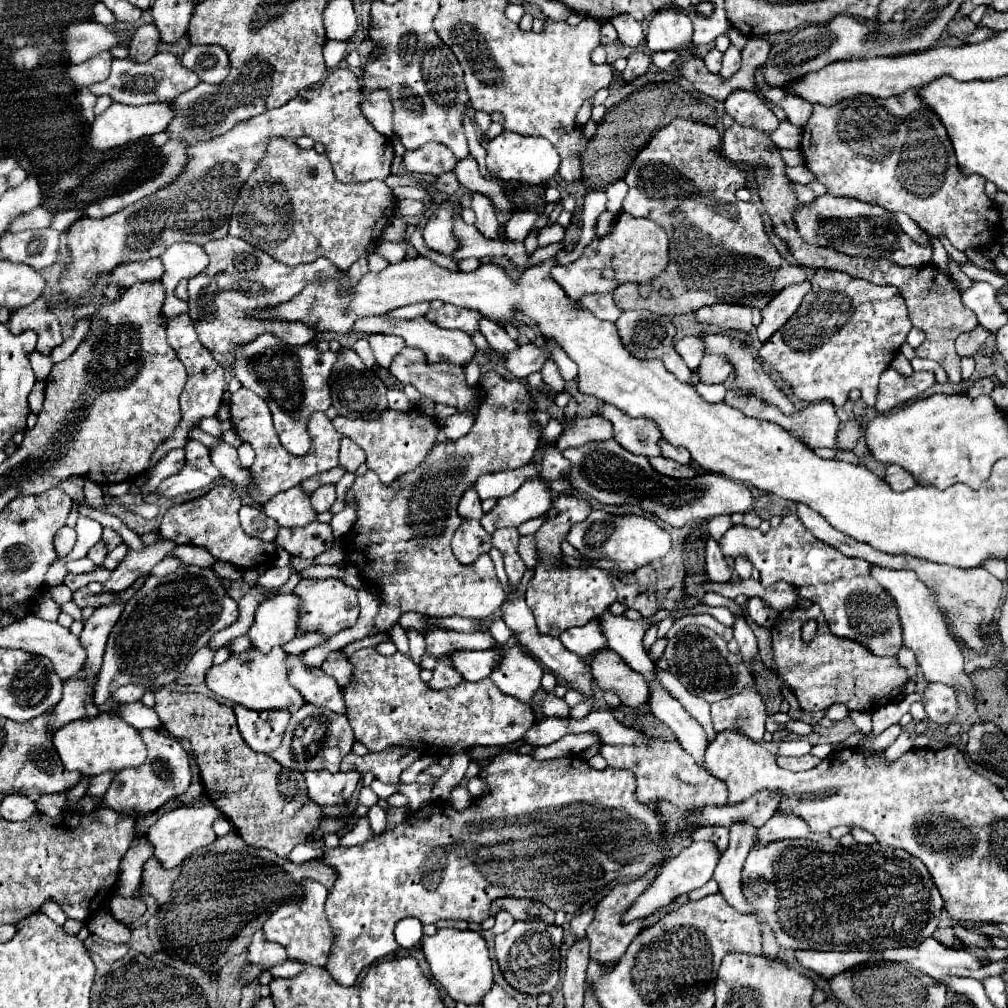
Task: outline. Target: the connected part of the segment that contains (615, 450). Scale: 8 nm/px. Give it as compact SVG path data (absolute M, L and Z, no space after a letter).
M614 439L594 441L594 443L586 443L582 447L564 449L562 455L570 461L566 479L570 479L570 485L574 487L574 491L586 493L602 505L618 505L618 507L620 505L638 505L642 511L660 517L664 523L668 523L672 527L684 527L686 523L696 521L696 519L712 519L716 515L732 515L736 511L746 513L752 507L752 491L748 487L744 487L742 483L726 479L718 473L704 473L694 479L672 479L672 477L660 475L658 471L654 471L650 467L646 457L638 457L638 455L626 451Z

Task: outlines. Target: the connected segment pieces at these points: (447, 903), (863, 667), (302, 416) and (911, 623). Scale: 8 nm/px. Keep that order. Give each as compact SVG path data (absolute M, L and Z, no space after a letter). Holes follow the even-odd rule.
M510 751L510 753L500 753L490 763L490 767L480 773L480 777L490 785L490 793L476 799L464 811L454 811L446 801L430 801L426 807L414 811L406 821L388 829L380 837L374 837L374 839L370 839L362 845L356 845L356 847L336 847L336 849L326 851L324 863L338 871L338 881L334 883L334 887L328 895L328 901L326 901L326 915L328 915L334 931L338 931L338 943L334 943L334 955L330 955L330 963L326 965L326 969L330 971L330 975L334 975L334 979L338 983L342 983L346 987L354 985L358 975L362 973L362 969L366 969L374 961L398 951L398 943L394 939L394 927L402 917L418 917L422 921L422 925L438 923L440 919L462 919L462 921L482 923L484 919L488 919L490 903L498 897L530 897L530 899L538 899L538 901L546 903L552 911L562 909L564 913L576 913L584 903L588 903L602 887L606 887L614 879L628 877L628 875L642 877L656 863L662 863L668 855L668 847L664 847L666 839L662 835L664 833L662 819L658 817L656 807L652 807L648 803L640 803L636 799L636 779L630 769L606 767L604 771L598 771L598 769L592 769L582 757L562 757L562 759L536 761L530 755L514 755Z
M816 604L810 609L786 609L775 621L772 625L774 669L782 677L784 685L796 695L802 711L824 711L834 703L842 703L850 711L856 709L872 713L894 701L908 683L908 673L898 665L896 657L870 655L870 651L866 651L860 643L832 635ZM810 619L818 623L818 633L810 643L800 647L800 627ZM800 685L810 693L810 697L800 697Z
M262 333L254 341L236 347L232 353L234 377L242 383L242 387L254 391L258 397L262 397L268 403L280 443L286 447L286 451L290 451L296 457L310 453L312 439L306 431L306 423L310 415L316 411L326 411L332 405L328 377L334 359L338 357L338 353L326 351L320 353L320 359L316 363L312 363L312 353L304 353L304 351L310 351L310 343L286 347L286 355L284 355L282 341L274 333Z
M872 567L872 575L874 579L878 579L878 583L882 583L882 587L886 587L886 591L890 591L894 601L898 603L898 613L904 627L904 645L910 651L914 651L924 679L940 681L952 687L956 693L976 695L976 685L964 671L964 655L956 641L950 639L950 635L946 635L946 625L942 623L938 611L934 611L934 599L930 599L930 591L926 591L926 585L916 577L916 573Z

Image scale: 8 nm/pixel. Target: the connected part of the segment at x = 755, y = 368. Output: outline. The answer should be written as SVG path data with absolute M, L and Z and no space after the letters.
M704 335L706 353L728 355L730 363L736 369L736 387L740 391L750 391L754 395L762 395L762 399L770 399L770 403L778 403L782 411L798 411L798 407L788 399L784 391L776 387L776 383L766 375L762 363L752 357L746 343L738 339L730 339L728 335Z

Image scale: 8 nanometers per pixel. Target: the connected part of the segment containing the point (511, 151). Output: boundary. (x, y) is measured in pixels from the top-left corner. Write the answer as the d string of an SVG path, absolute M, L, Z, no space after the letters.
M502 131L496 139L490 139L486 146L486 169L490 175L502 181L522 181L522 183L542 183L558 171L560 155L556 147L544 137L526 137L514 131Z

